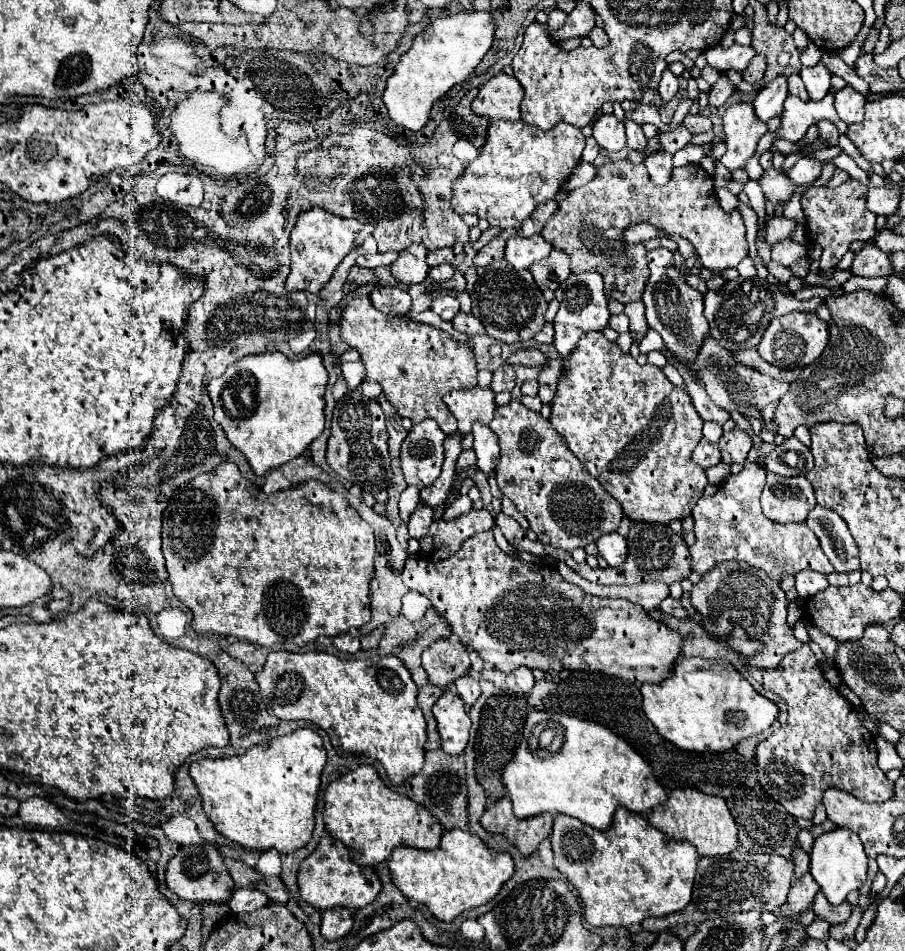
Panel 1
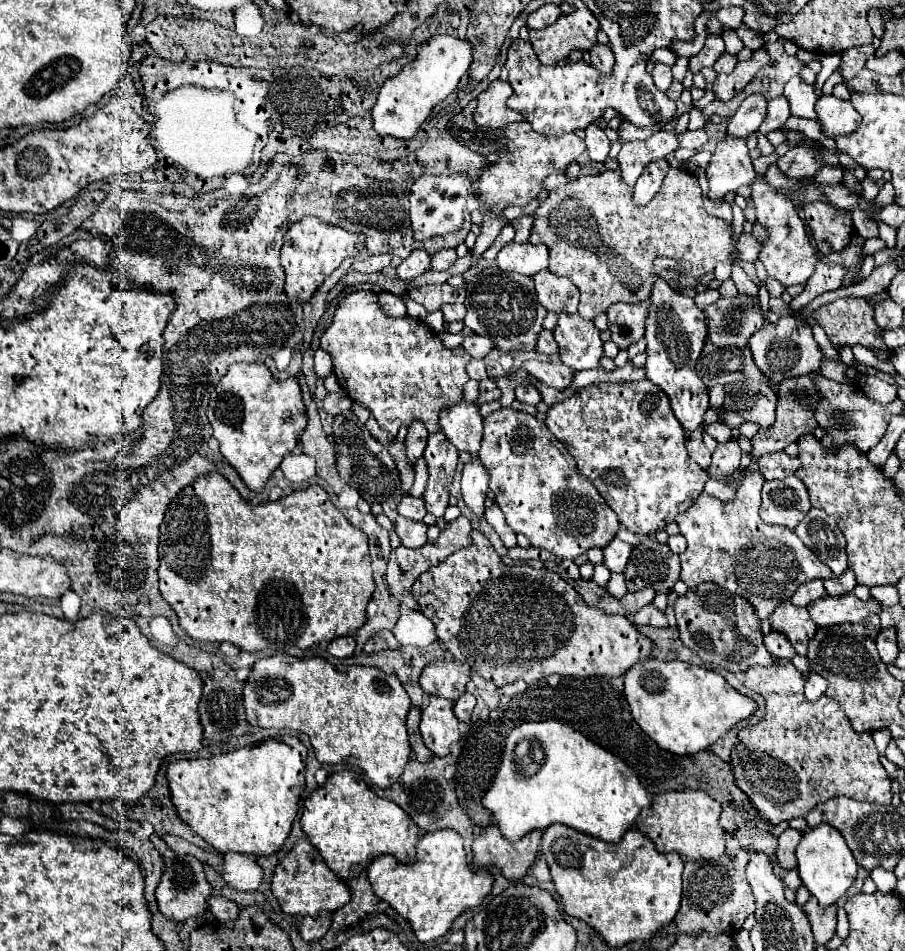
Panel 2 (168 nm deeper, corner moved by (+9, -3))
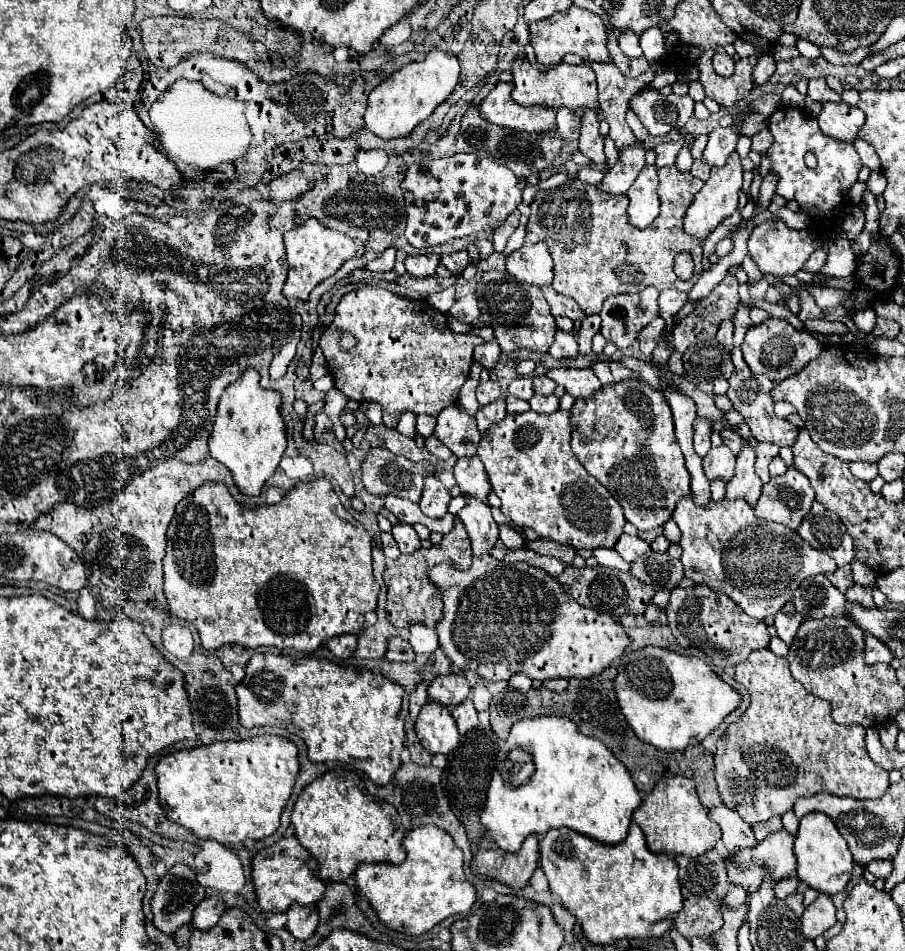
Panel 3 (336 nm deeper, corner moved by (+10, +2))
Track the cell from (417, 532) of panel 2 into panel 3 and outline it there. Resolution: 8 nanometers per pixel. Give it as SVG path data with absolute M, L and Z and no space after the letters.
M398 523L398 525L392 527L392 535L394 535L394 539L398 543L398 549L402 553L414 553L414 551L418 551L420 539L418 539L418 535L416 535L416 531L414 531L412 525Z

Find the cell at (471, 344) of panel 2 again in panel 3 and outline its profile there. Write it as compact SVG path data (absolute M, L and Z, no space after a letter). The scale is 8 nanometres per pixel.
M496 339L488 341L484 345L478 345L478 349L474 349L474 361L492 371L496 367L496 363L500 361L500 347L498 347Z

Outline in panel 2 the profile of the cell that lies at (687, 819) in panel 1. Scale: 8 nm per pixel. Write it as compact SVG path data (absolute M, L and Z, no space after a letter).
M699 790L667 792L653 798L653 804L641 810L637 828L645 832L659 852L679 852L687 860L715 860L725 852L727 834L719 826L721 804Z

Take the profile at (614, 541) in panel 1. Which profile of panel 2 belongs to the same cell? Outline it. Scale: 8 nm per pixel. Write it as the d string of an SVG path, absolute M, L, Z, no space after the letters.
M613 538L605 548L603 548L603 564L613 572L623 572L625 570L625 564L627 564L627 558L631 554L633 546L619 540L619 538Z

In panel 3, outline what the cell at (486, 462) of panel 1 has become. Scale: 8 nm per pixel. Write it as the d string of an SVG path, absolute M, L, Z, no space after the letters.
M472 495L468 497L468 505L458 513L460 521L466 527L466 533L472 543L472 555L482 557L488 555L494 549L494 543L498 541L498 525L494 523L490 515L490 507L482 501L478 501Z

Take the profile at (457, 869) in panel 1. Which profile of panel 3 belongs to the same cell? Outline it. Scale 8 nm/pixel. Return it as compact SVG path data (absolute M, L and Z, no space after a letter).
M434 825L418 827L410 833L406 833L404 849L406 849L406 859L400 865L360 863L356 867L356 873L354 873L354 881L356 881L358 891L362 895L366 895L370 907L378 913L378 919L388 929L400 931L404 935L422 935L422 933L430 931L434 925L438 925L440 921L444 921L446 917L470 911L470 907L476 901L476 889L474 889L474 885L470 885L466 881L464 869L462 869L462 851L454 845L452 837L446 831L442 831Z

